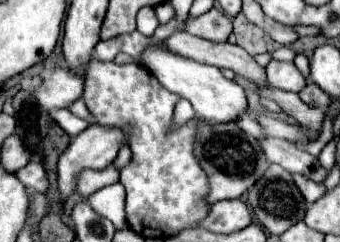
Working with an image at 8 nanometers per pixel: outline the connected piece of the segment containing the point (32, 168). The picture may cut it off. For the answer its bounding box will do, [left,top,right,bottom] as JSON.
[16,162,50,194]

